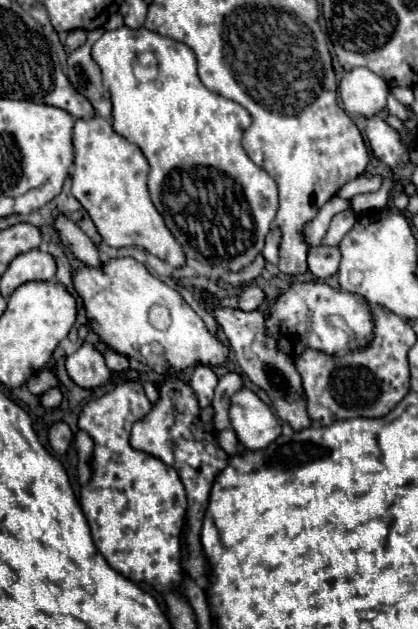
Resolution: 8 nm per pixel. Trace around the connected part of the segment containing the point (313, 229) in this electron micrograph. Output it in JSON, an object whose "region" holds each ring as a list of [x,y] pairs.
{"region":[[[332,197],[332,199],[318,211],[318,215],[304,227],[304,237],[306,237],[306,241],[308,241],[312,247],[320,245],[322,239],[324,239],[324,231],[328,231],[328,223],[332,221],[332,217],[334,217],[336,213],[348,209],[348,207],[350,207],[348,201],[344,201],[344,199],[340,199],[340,197]]]}

